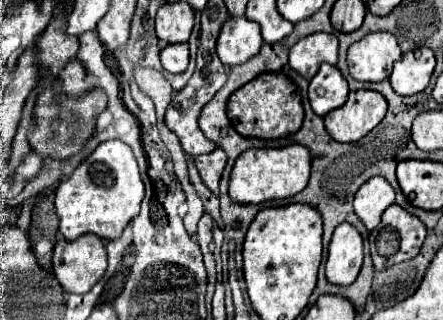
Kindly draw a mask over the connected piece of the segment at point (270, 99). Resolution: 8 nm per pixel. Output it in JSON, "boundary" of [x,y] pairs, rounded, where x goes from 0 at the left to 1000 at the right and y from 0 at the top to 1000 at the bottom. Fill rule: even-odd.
{"boundary":[[[589,228],[589,241],[576,241],[521,291],[512,316],[512,366],[549,428],[625,434],[666,416],[684,384],[679,284],[643,228]]]}

